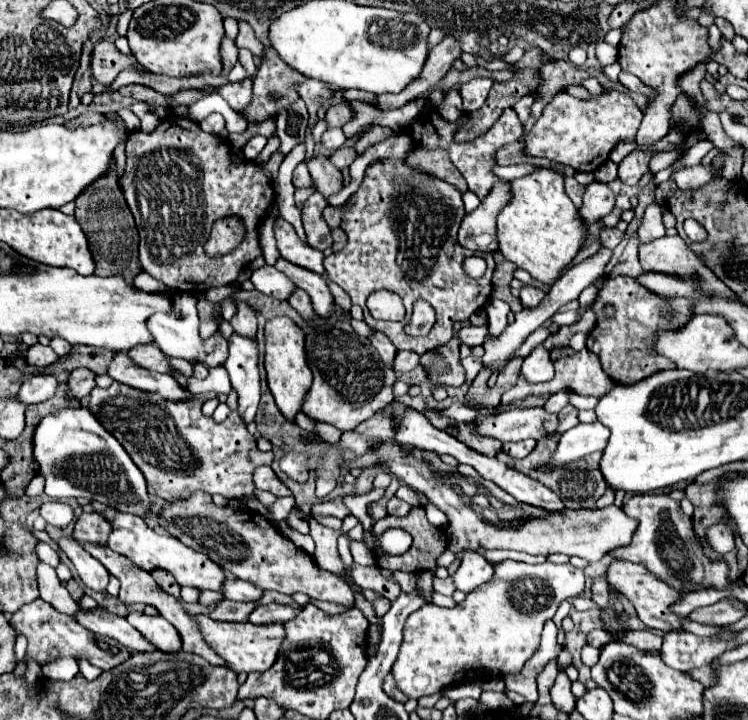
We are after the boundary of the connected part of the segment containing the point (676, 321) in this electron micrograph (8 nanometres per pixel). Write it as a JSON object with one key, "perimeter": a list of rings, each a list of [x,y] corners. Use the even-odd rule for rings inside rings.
{"perimeter":[[[614,276],[608,278],[604,288],[598,294],[598,300],[592,308],[598,316],[596,328],[590,332],[588,350],[592,350],[600,362],[604,372],[618,384],[636,384],[648,374],[676,368],[676,364],[664,356],[656,356],[656,350],[648,346],[652,338],[656,338],[656,330],[676,330],[676,326],[684,326],[688,318],[692,318],[692,306],[688,302],[668,302],[650,290],[644,290],[636,278],[628,276]],[[604,306],[614,306],[614,316],[604,316]]]}

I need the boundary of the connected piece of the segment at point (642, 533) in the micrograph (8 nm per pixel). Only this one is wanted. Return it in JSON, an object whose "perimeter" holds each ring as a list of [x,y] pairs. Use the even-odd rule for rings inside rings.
{"perimeter":[[[638,494],[624,504],[624,512],[636,518],[640,526],[632,542],[614,550],[610,556],[644,564],[652,574],[682,592],[688,592],[694,584],[708,584],[712,588],[726,588],[730,584],[726,562],[710,562],[702,554],[702,546],[692,530],[692,518],[680,510],[678,500],[672,500],[668,494]]]}

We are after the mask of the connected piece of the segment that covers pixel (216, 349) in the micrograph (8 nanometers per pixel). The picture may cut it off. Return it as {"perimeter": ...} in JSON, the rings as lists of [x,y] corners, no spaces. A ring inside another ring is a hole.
{"perimeter":[[[178,292],[174,296],[174,312],[172,314],[154,314],[148,320],[148,330],[154,336],[154,344],[172,358],[188,360],[190,364],[202,364],[206,368],[224,366],[224,358],[228,358],[228,340],[222,336],[222,332],[212,334],[212,338],[202,340],[199,332],[199,316],[196,308],[198,295],[192,292]]]}

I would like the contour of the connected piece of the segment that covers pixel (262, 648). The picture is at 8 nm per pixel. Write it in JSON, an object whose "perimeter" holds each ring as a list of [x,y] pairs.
{"perimeter":[[[196,616],[200,622],[204,640],[212,650],[226,660],[234,672],[262,672],[276,662],[276,654],[284,640],[284,624],[262,624],[254,626],[250,622],[216,622],[210,616]]]}

